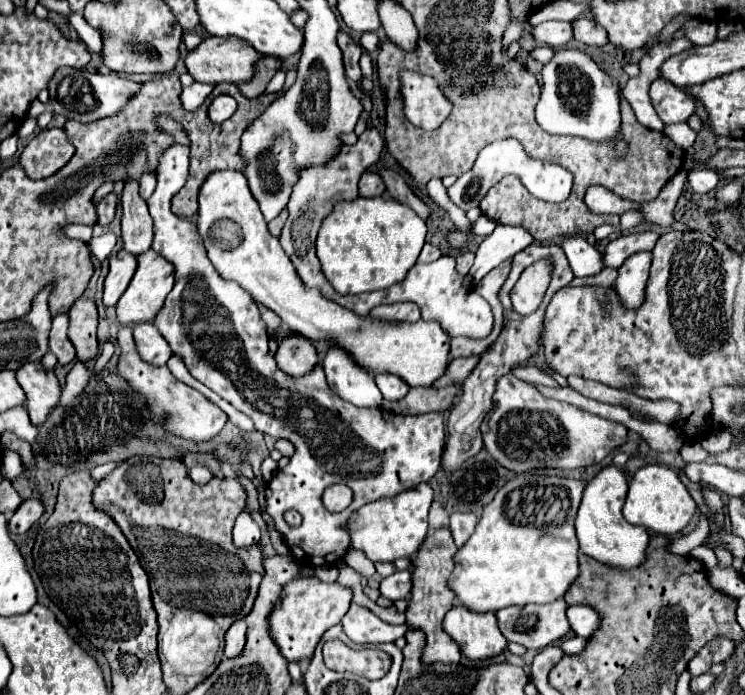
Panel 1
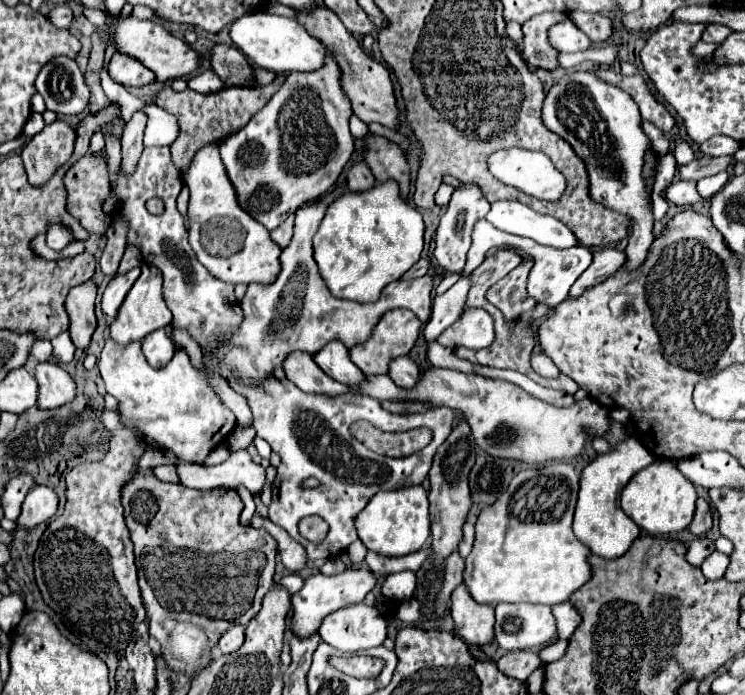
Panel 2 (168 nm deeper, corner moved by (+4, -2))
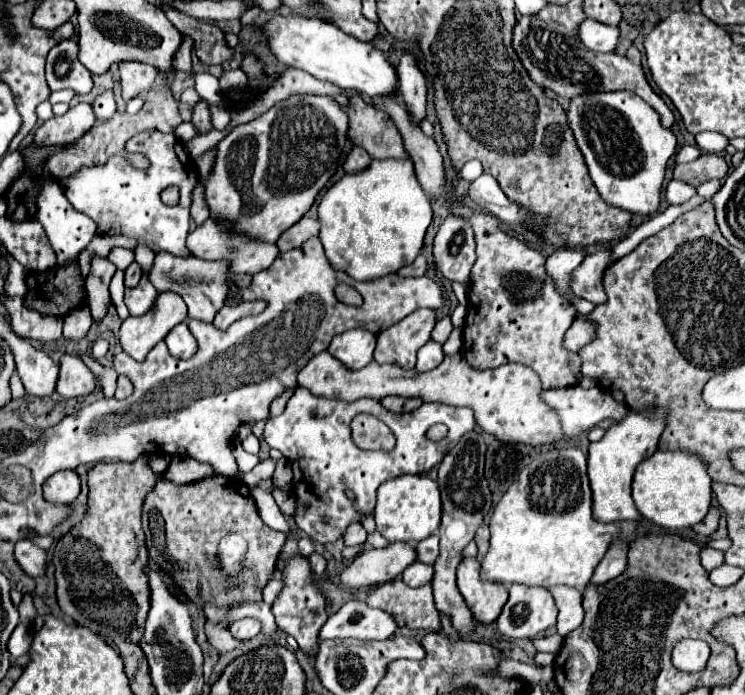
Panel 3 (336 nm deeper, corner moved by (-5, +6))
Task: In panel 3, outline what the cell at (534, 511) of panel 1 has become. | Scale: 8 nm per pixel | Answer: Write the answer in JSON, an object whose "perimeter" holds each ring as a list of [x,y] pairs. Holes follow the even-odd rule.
{"perimeter":[[[558,447],[540,453],[530,467],[524,467],[518,479],[508,487],[500,503],[494,507],[490,519],[490,551],[482,559],[482,579],[498,581],[510,587],[512,583],[524,585],[568,585],[586,587],[596,565],[602,561],[614,541],[632,543],[634,539],[648,535],[656,525],[650,521],[618,521],[600,523],[592,517],[592,489],[586,475],[586,455],[578,447]]]}

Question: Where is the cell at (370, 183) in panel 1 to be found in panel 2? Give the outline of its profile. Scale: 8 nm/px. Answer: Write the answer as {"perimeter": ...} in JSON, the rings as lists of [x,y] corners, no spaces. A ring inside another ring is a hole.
{"perimeter":[[[357,163],[347,173],[347,189],[349,191],[369,191],[375,185],[375,177],[369,171],[367,163]]]}

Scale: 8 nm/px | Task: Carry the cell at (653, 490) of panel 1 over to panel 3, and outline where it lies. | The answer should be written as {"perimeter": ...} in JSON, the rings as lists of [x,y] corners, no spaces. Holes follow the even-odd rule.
{"perimeter":[[[656,451],[636,467],[632,497],[644,519],[664,529],[684,529],[706,517],[712,499],[712,477],[704,461],[698,455],[690,455],[690,451]]]}

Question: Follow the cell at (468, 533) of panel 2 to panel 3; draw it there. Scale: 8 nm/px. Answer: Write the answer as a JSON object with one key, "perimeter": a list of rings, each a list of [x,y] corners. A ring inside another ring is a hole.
{"perimeter":[[[482,523],[482,525],[478,527],[474,541],[476,541],[476,545],[478,545],[478,557],[486,555],[488,547],[490,547],[490,531],[488,531],[488,525],[486,525],[486,523]]]}

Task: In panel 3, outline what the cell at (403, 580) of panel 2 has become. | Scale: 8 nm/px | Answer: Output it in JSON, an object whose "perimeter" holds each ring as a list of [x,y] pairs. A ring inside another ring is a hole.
{"perimeter":[[[416,561],[416,563],[412,563],[412,565],[402,573],[402,577],[404,577],[404,583],[406,583],[406,585],[410,585],[410,587],[422,587],[422,585],[426,585],[426,583],[432,581],[432,577],[434,577],[434,567]]]}

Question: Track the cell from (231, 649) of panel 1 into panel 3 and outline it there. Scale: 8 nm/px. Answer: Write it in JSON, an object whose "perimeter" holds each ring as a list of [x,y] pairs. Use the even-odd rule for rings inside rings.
{"perimeter":[[[240,619],[240,621],[232,623],[228,629],[236,639],[252,639],[260,633],[262,625],[258,619]]]}

